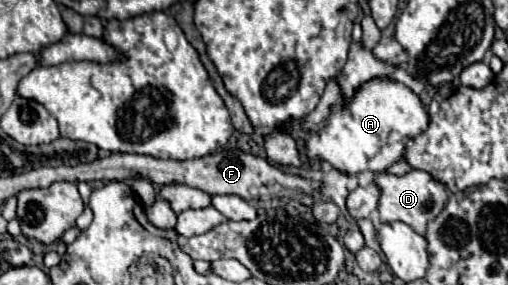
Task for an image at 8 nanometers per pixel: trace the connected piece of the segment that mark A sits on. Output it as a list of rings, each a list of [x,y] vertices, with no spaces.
[[[374,77],[356,89],[352,101],[332,105],[330,119],[318,133],[304,137],[304,151],[308,159],[328,161],[342,173],[386,171],[392,163],[404,157],[404,145],[428,127],[428,115],[418,95],[404,83],[390,77]]]

